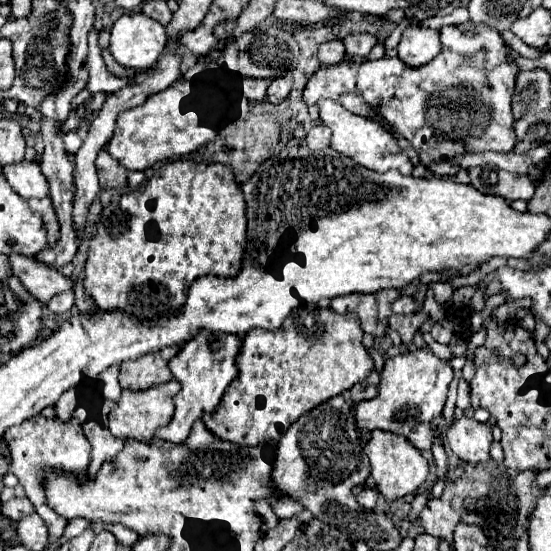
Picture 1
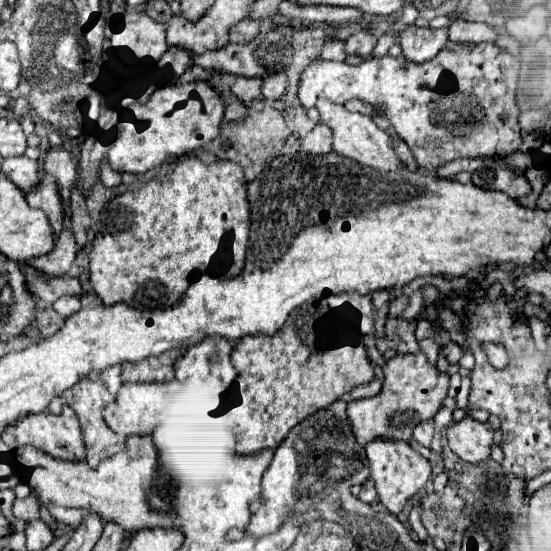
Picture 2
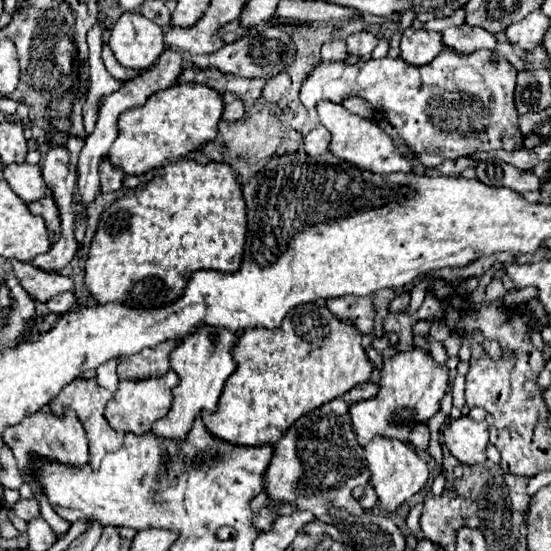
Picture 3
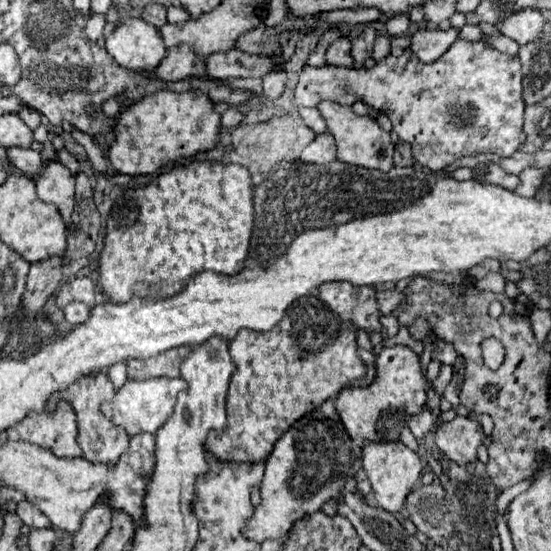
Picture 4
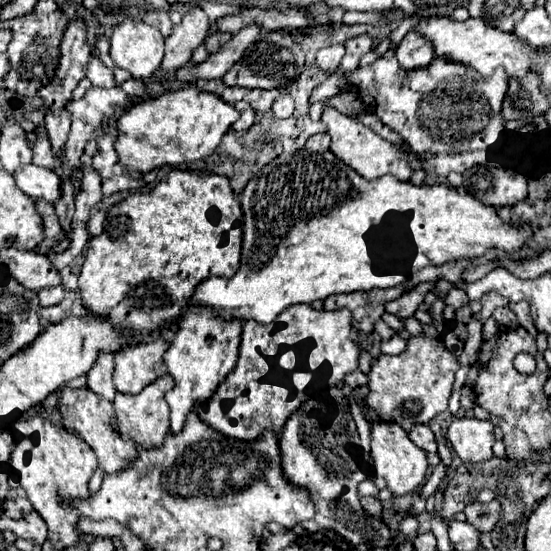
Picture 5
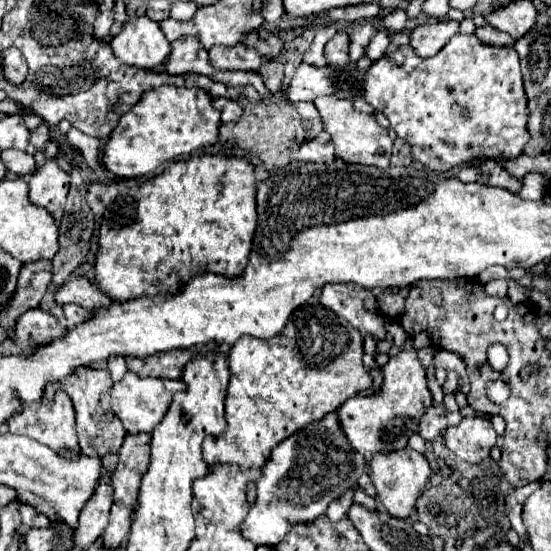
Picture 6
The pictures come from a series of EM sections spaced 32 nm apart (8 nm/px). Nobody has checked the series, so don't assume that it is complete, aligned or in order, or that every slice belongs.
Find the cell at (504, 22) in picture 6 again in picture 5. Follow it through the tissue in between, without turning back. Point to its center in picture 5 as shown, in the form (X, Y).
(541, 32)

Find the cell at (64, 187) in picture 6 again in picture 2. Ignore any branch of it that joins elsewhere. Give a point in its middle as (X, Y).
(48, 201)

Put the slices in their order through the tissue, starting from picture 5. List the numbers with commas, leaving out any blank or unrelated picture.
5, 1, 3, 2, 4, 6

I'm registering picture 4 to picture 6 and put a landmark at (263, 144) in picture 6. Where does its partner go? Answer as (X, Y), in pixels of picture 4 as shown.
(263, 150)

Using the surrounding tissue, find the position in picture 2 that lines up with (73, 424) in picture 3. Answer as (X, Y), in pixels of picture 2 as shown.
(73, 426)

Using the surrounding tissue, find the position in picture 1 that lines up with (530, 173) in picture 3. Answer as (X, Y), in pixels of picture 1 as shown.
(524, 178)

